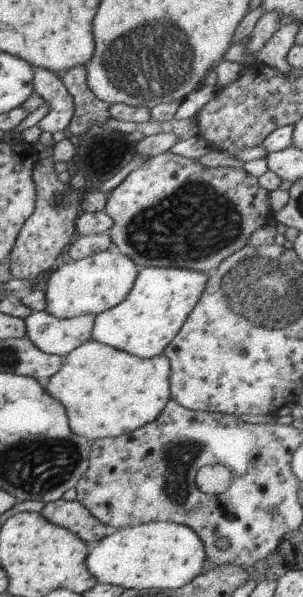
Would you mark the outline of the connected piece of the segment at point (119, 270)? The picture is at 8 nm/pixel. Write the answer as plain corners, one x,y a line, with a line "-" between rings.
114,247
50,270
46,276
45,311
60,319
84,314
98,315
126,297
137,271
134,262

